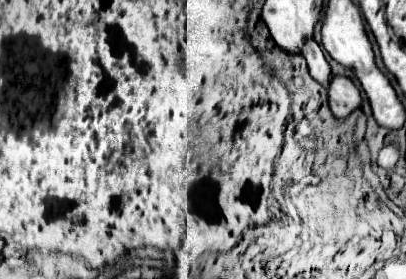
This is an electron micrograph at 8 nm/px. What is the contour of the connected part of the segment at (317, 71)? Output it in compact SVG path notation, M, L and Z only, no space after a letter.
M305 39L303 47L301 47L301 55L307 61L311 77L317 79L321 85L327 85L331 79L331 69L329 69L325 55L323 55L323 49L313 39Z

